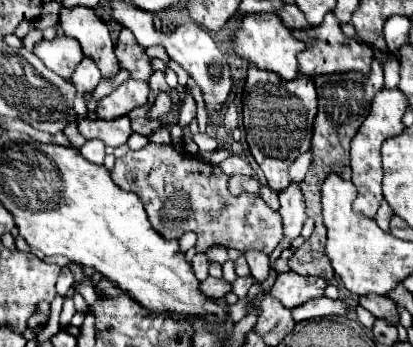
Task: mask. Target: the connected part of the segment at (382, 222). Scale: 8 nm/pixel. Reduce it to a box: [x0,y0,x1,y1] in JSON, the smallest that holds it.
[374,200,394,232]

